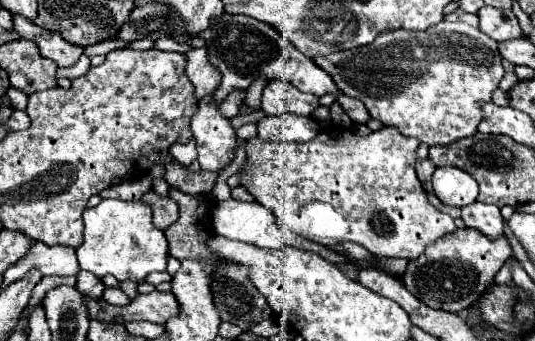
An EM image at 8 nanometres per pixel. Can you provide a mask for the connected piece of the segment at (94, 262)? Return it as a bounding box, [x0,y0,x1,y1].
[77,199,169,282]

